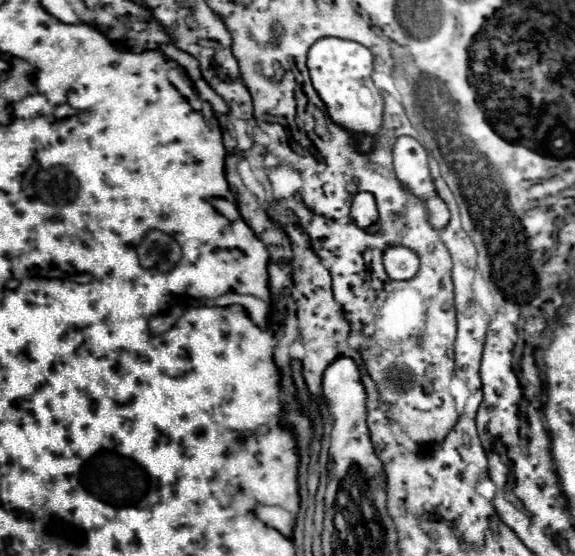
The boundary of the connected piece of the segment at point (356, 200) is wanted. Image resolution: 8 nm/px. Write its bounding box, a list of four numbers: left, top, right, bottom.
[351,192,377,228]

